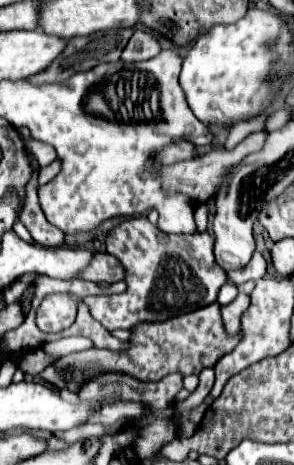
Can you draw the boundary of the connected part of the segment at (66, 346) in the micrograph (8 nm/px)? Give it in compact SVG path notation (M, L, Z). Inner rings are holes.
M60 338L60 340L52 340L52 342L44 344L42 350L50 356L64 356L70 352L86 350L90 346L92 346L92 342L88 338Z

